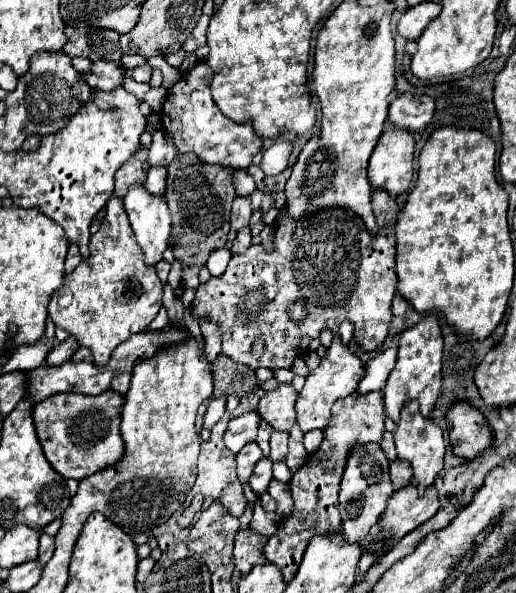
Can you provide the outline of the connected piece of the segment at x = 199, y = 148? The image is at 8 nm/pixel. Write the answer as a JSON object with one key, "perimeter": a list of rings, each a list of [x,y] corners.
{"perimeter":[[[184,75],[180,83],[176,83],[168,91],[168,99],[164,101],[160,121],[164,131],[174,139],[178,153],[196,153],[204,163],[226,165],[232,169],[246,169],[252,165],[252,157],[262,149],[262,137],[258,137],[252,129],[252,123],[234,123],[216,107],[210,97],[210,79],[198,75]]]}

